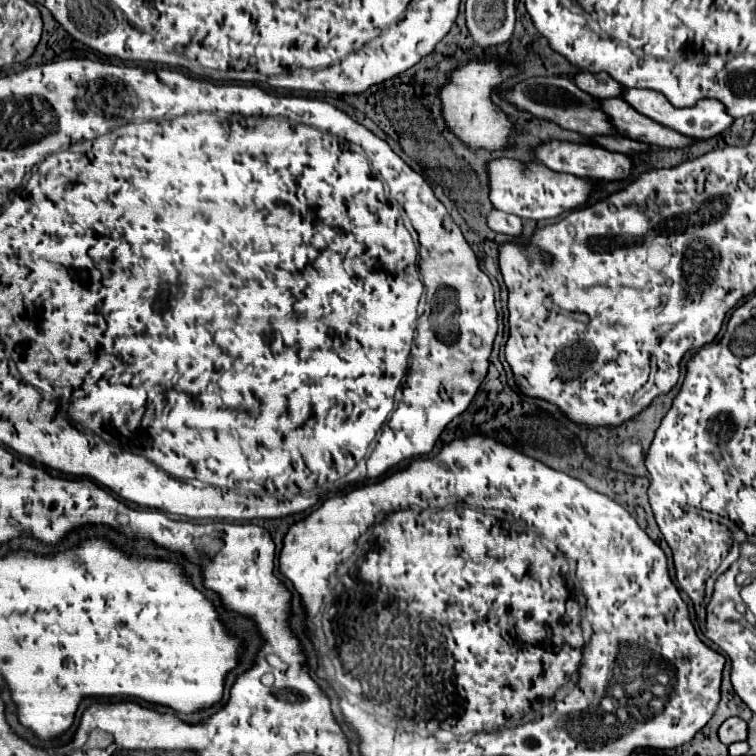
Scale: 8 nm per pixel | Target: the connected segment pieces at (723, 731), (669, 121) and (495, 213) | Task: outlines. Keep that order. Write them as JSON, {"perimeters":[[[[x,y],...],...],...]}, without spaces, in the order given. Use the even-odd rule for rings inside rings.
{"perimeters":[[[[729,718],[721,724],[719,728],[719,740],[729,746],[735,742],[743,742],[747,740],[747,724],[741,718]]],[[[623,90],[621,98],[627,104],[631,104],[639,114],[643,114],[643,116],[659,122],[661,126],[667,126],[667,128],[683,134],[683,136],[689,136],[689,138],[711,138],[711,136],[717,136],[725,128],[729,128],[731,122],[733,122],[733,118],[725,112],[723,104],[717,102],[717,100],[699,100],[691,108],[673,108],[673,104],[669,104],[665,100],[665,96],[661,96],[659,92],[649,92],[649,90]]],[[[491,210],[487,214],[487,226],[495,232],[503,232],[513,238],[517,238],[521,234],[521,218],[501,212],[501,210]]]]}

